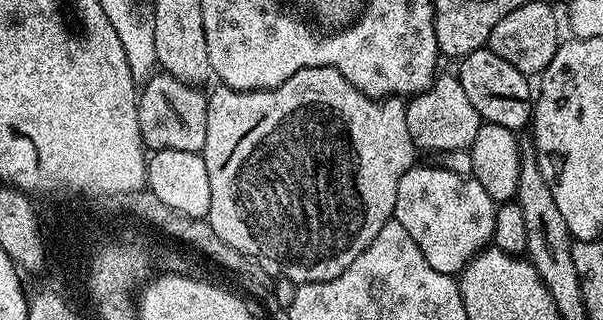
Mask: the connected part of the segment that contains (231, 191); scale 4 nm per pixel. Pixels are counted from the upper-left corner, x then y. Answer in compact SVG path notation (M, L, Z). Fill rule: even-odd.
M305 67L300 73L292 73L288 81L267 91L237 91L231 87L215 86L214 92L206 95L208 105L208 137L204 137L204 145L200 154L204 157L204 165L208 165L208 181L212 188L212 205L208 222L216 229L216 237L220 241L228 241L232 249L247 255L258 264L259 272L267 271L270 277L290 279L294 284L319 283L332 281L332 277L340 277L364 249L384 229L384 225L394 214L396 205L396 188L400 186L400 177L409 167L415 166L416 148L408 133L406 120L406 103L398 97L370 99L356 85L352 85L335 67Z

